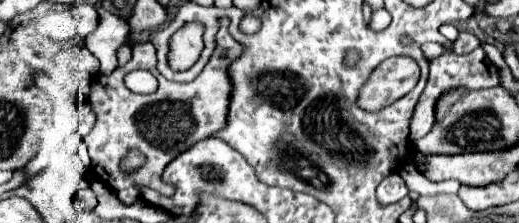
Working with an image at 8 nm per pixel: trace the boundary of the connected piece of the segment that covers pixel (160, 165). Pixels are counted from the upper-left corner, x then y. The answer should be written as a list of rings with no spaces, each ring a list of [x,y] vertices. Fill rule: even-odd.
[[[221,28],[217,38],[217,48],[229,48],[229,54],[225,58],[217,58],[215,52],[215,56],[211,56],[209,62],[205,64],[203,72],[193,82],[187,84],[169,82],[157,72],[157,58],[151,42],[133,44],[133,58],[125,66],[113,70],[109,76],[97,76],[93,80],[89,104],[97,114],[97,124],[87,136],[91,168],[101,182],[109,184],[115,190],[117,198],[123,204],[141,202],[141,194],[139,194],[141,186],[153,188],[161,194],[171,194],[173,192],[171,186],[161,182],[161,174],[165,166],[193,144],[225,128],[229,114],[229,100],[233,92],[233,84],[229,80],[229,64],[233,64],[233,58],[241,54],[245,46],[237,44],[227,28]],[[137,68],[149,70],[159,80],[157,92],[143,96],[143,94],[133,94],[125,86],[123,82],[125,74]],[[131,150],[143,152],[145,162],[141,168],[133,172],[123,172],[121,160]]]

